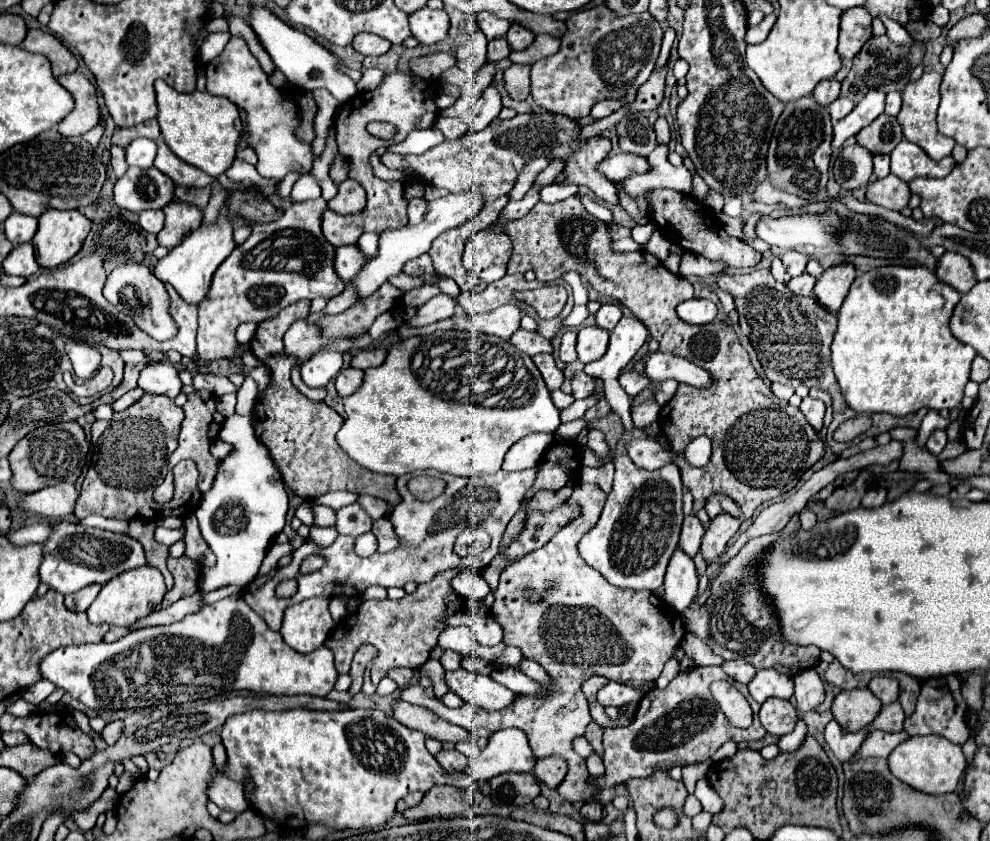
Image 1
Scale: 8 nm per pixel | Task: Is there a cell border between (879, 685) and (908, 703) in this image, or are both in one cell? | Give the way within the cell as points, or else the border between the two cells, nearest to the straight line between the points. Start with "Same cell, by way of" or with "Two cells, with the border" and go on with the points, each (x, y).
Two cells, with the border (888, 674), (889, 677), (894, 677), (898, 681), (899, 696), (897, 701)

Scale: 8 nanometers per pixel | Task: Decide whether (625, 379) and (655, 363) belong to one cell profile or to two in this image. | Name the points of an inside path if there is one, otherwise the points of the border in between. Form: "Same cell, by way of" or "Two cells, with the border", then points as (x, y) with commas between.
Two cells, with the border (631, 397), (637, 396), (639, 393), (641, 393), (643, 389), (649, 387), (650, 379), (643, 373)

